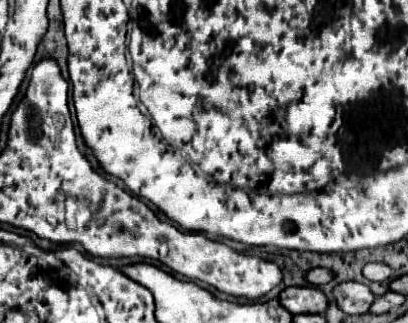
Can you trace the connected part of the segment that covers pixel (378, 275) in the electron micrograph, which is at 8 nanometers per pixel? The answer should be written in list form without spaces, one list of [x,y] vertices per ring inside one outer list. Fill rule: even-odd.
[[[368,263],[368,265],[364,265],[362,275],[368,281],[386,281],[386,279],[392,277],[392,269],[384,263]]]

